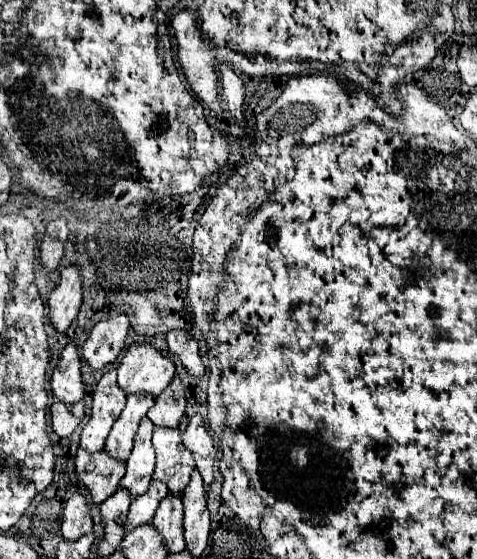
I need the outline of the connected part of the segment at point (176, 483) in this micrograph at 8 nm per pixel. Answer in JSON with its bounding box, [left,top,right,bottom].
[152,427,194,493]

